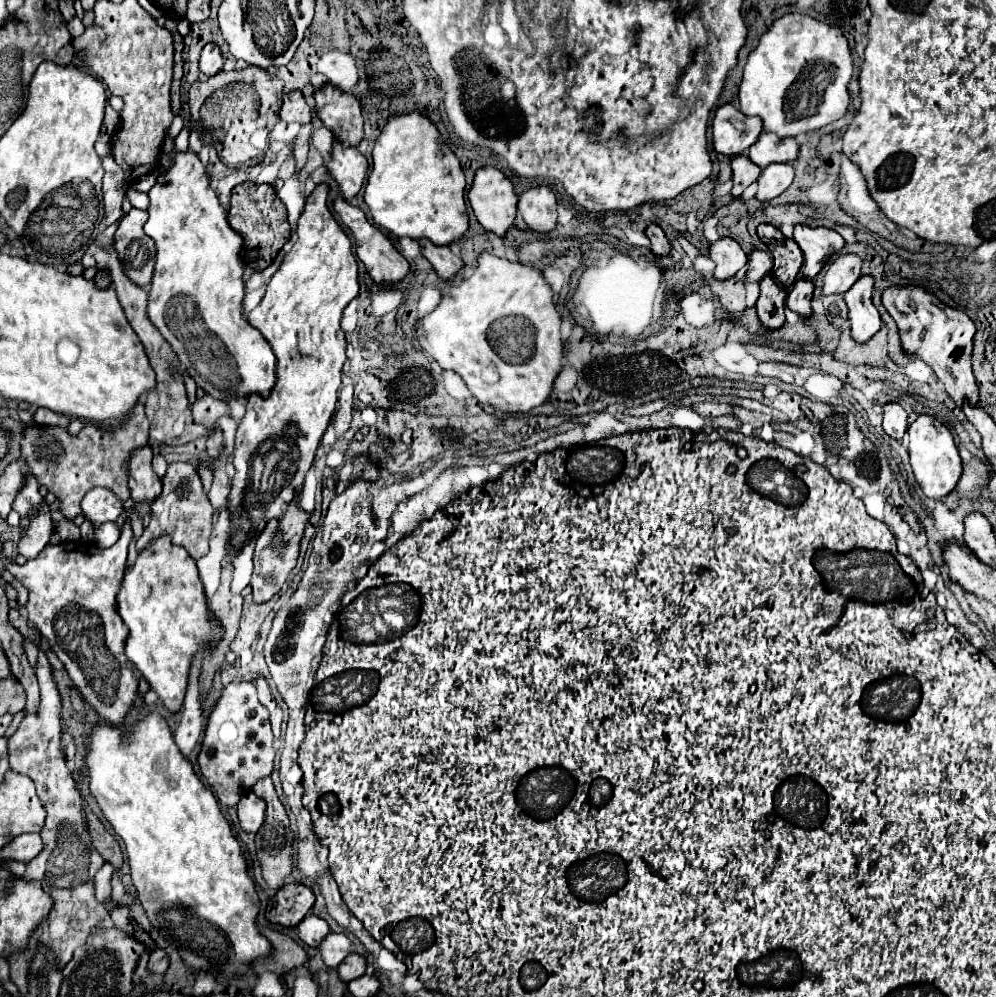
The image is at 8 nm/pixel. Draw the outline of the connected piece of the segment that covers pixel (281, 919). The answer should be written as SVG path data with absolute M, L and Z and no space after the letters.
M298 882L286 884L266 906L266 918L272 924L296 926L314 906L314 892Z

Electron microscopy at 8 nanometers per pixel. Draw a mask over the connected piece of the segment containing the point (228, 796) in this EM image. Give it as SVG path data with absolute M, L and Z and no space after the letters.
M254 682L226 684L218 704L208 718L206 736L198 754L200 770L208 786L216 792L218 802L226 808L236 806L238 800L248 794L258 780L272 774L274 756L276 748L270 728L270 712L258 700Z

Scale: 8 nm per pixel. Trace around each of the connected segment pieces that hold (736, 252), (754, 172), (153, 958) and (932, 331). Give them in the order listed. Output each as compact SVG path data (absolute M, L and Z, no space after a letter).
M734 238L716 240L710 246L710 258L716 264L714 278L726 280L726 278L734 276L742 268L742 256L746 256L746 254L744 254L744 250L740 248L740 244Z
M738 154L732 158L732 170L734 170L734 186L732 196L740 196L752 182L758 180L762 168L756 166L752 160L748 160L746 154Z
M156 948L150 954L150 960L148 960L148 972L152 972L152 974L164 974L166 970L168 970L168 956L164 954L164 950Z
M890 286L882 292L882 304L884 308L888 310L888 314L896 320L898 324L898 330L900 330L900 340L902 340L902 348L910 354L918 354L928 366L932 366L934 374L938 376L938 380L944 384L946 392L952 396L952 400L962 406L962 400L968 398L970 404L976 404L978 402L978 386L976 386L976 380L974 380L974 374L972 374L972 368L970 368L970 356L972 356L972 338L976 334L976 326L974 322L968 318L966 312L958 310L958 308L950 308L946 304L940 304L936 302L938 298L920 288L920 286Z

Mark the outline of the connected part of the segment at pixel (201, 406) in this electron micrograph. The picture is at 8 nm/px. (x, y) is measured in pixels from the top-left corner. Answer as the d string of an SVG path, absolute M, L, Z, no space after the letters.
M204 396L202 400L196 400L194 402L194 408L192 408L192 416L198 424L206 426L210 432L214 428L218 428L218 420L222 416L228 416L230 410L228 410L228 404L222 402L222 400L216 400L212 396Z

